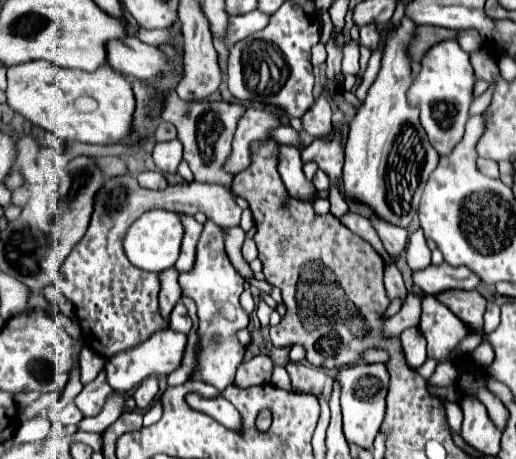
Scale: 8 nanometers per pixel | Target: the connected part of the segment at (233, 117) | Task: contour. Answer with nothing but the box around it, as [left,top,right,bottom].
[162,93,244,185]

